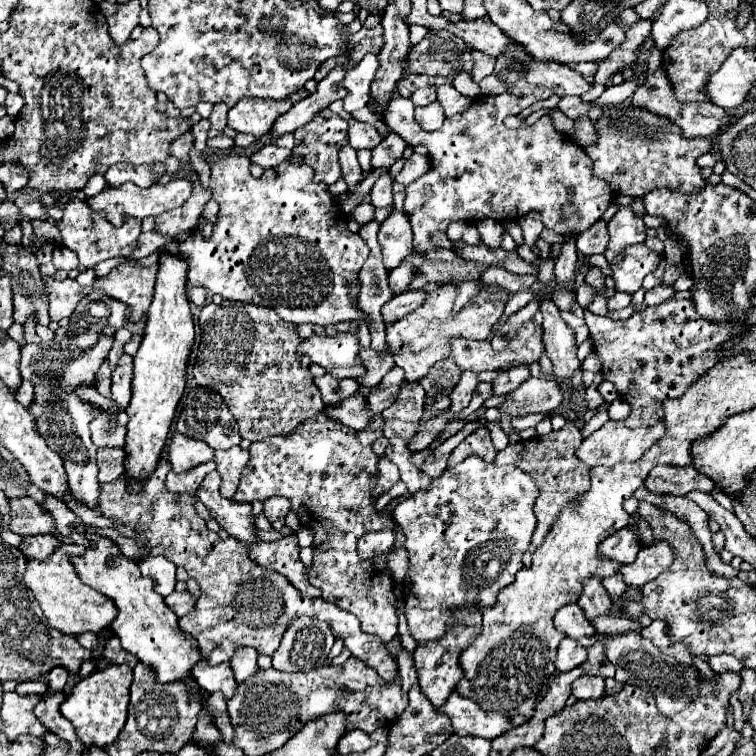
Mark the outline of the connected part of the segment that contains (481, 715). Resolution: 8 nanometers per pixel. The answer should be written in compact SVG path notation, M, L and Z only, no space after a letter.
M456 691L450 695L448 703L442 705L438 711L446 713L452 719L454 733L458 735L496 739L508 729L512 729L508 717L494 711L484 711L474 701L460 697Z

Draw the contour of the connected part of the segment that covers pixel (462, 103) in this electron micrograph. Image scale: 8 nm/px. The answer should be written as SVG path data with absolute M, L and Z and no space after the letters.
M442 85L438 89L438 103L444 107L444 115L452 117L456 113L464 113L464 109L472 105L472 99L460 95L452 85Z

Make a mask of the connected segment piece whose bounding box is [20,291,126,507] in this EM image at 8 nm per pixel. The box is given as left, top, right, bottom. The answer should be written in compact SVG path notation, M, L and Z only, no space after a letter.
M92 291L84 297L70 323L56 331L56 337L46 345L22 345L20 349L20 375L34 383L34 403L28 407L36 421L36 429L48 441L48 447L62 455L68 485L76 499L84 501L88 507L96 505L98 499L98 467L96 467L96 445L90 439L90 421L96 417L96 405L74 395L78 387L96 387L96 373L108 351L112 347L114 333L126 321L126 305L114 299L108 299L104 293Z

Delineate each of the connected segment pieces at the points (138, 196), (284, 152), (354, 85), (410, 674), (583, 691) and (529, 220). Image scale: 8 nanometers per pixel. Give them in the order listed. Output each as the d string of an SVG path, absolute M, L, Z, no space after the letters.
M172 179L170 183L166 185L150 185L146 189L134 185L134 183L122 183L120 187L104 187L98 195L94 197L88 197L86 203L90 205L90 209L94 213L104 213L104 219L110 221L112 225L122 225L124 219L128 217L136 217L136 219L144 219L144 217L158 217L160 213L164 211L170 211L170 209L176 209L180 207L192 193L192 183L186 181L186 179Z
M266 145L258 153L254 153L250 159L252 159L252 163L260 165L262 169L272 169L272 167L284 163L284 161L290 161L290 157L292 157L290 149L280 149L276 145Z
M368 53L358 67L348 69L344 75L344 81L340 85L344 85L344 89L348 91L348 95L344 97L344 109L348 113L366 107L368 103L368 89L372 83L372 77L378 69L378 55L376 53Z
M404 649L398 655L398 669L400 669L400 677L402 677L402 691L408 693L408 689L418 681L418 675L416 675L416 667L414 667L412 655L406 653Z
M584 675L580 679L574 681L572 685L572 695L580 701L586 699L600 699L604 695L604 679L602 677L592 677L592 675Z
M532 211L532 213L524 215L524 217L520 217L518 223L520 223L522 231L524 231L524 241L526 241L526 245L532 247L534 241L540 237L540 231L544 229L544 223L542 223L542 219L540 219L540 213Z

